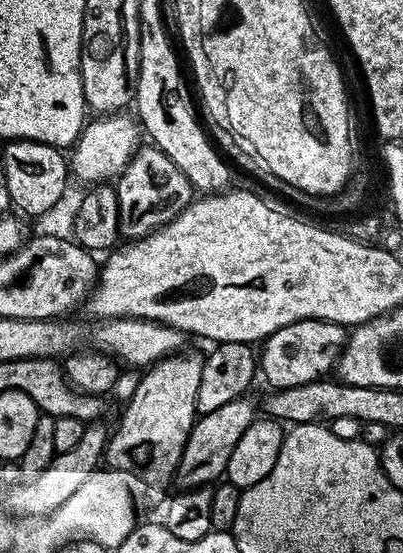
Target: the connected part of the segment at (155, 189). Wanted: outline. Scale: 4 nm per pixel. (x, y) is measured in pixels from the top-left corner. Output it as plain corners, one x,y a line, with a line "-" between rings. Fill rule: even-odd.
146,144
138,149
117,179
117,224
119,235
127,241
138,241
166,226
194,199
191,182
160,150

